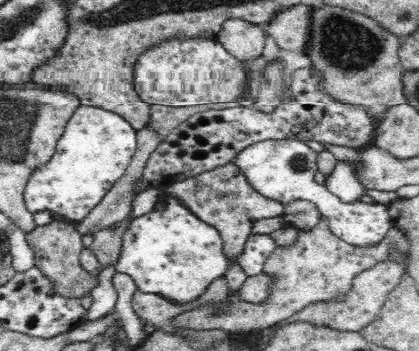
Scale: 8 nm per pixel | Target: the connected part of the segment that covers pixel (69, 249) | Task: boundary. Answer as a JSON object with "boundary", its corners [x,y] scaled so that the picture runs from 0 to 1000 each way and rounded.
{"boundary":[[[143,624],[124,627],[115,641],[86,641],[81,658],[62,664],[62,687],[81,718],[81,758],[91,758],[119,798],[134,832],[153,843],[186,846],[215,835],[232,809],[234,781],[196,766],[189,726],[200,698],[198,670],[181,655],[179,635],[153,632]]]}

